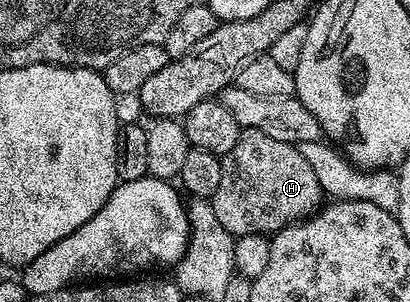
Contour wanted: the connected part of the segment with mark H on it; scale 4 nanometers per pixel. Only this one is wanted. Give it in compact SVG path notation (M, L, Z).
M245 128L242 129L239 140L235 140L235 148L231 148L231 152L221 158L219 188L215 188L211 201L215 216L219 216L219 224L223 224L227 232L235 236L247 233L272 236L284 226L292 226L294 222L312 215L322 205L323 195L315 171L294 143L275 140L263 132Z

